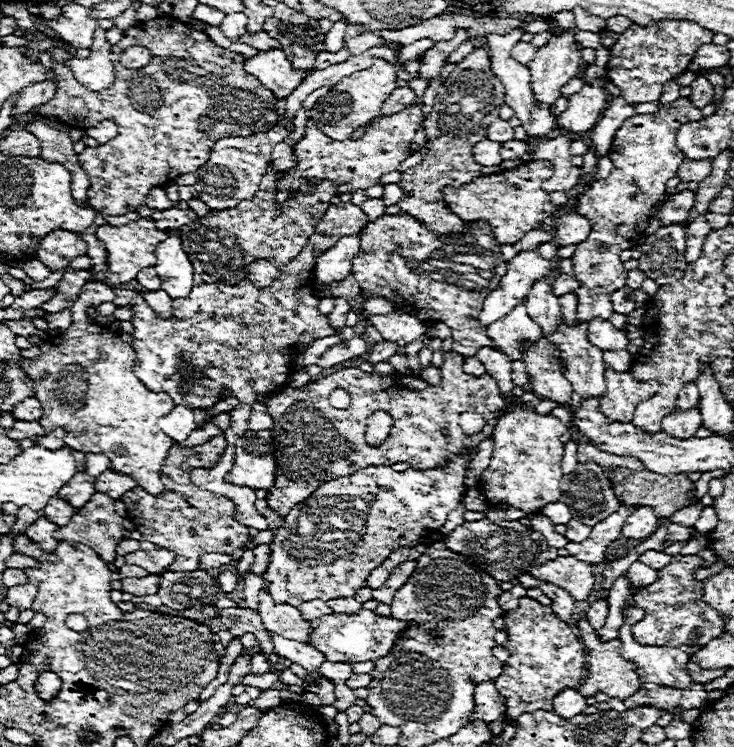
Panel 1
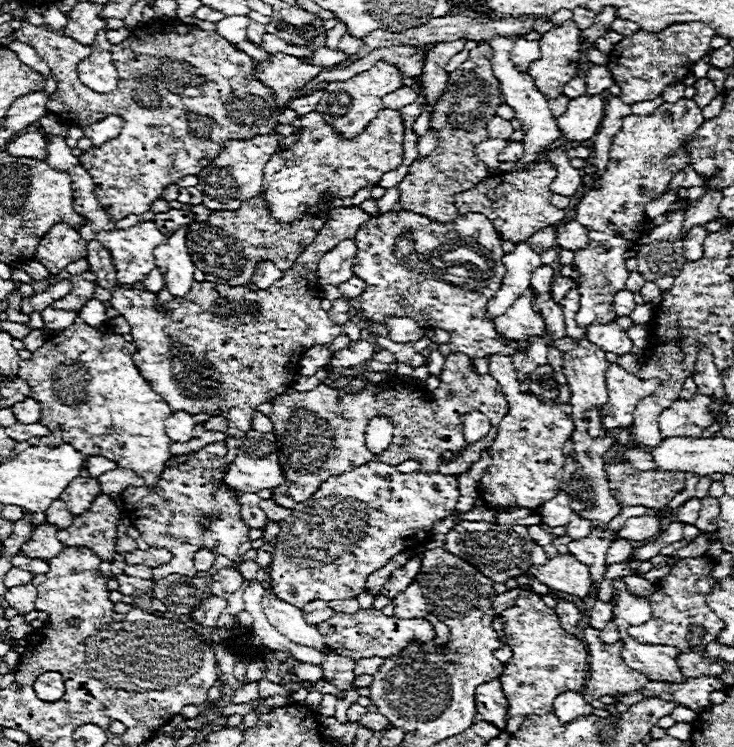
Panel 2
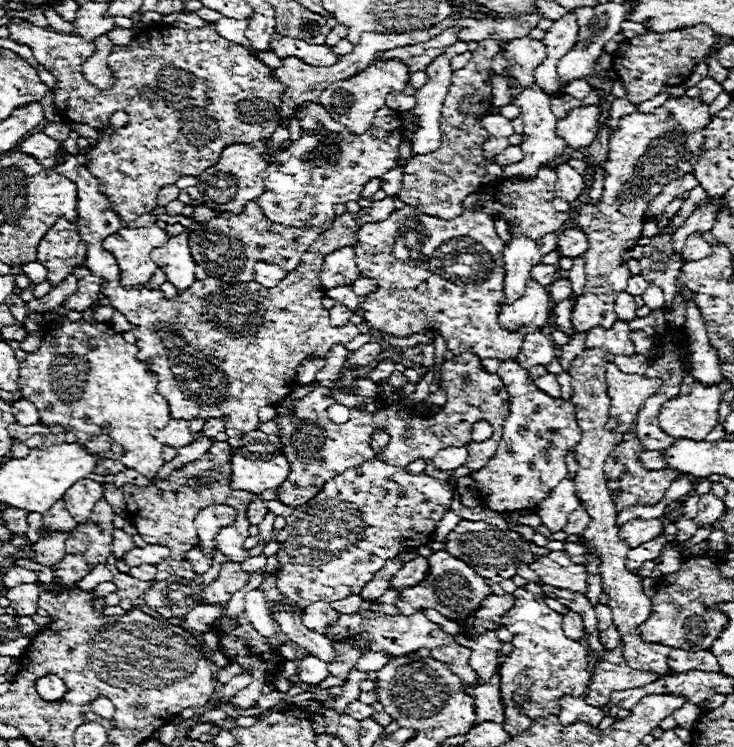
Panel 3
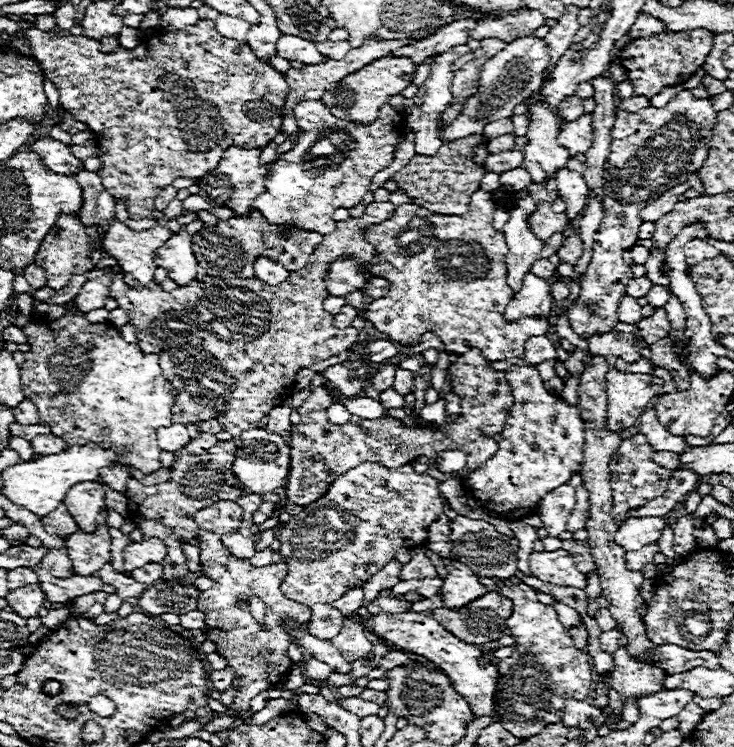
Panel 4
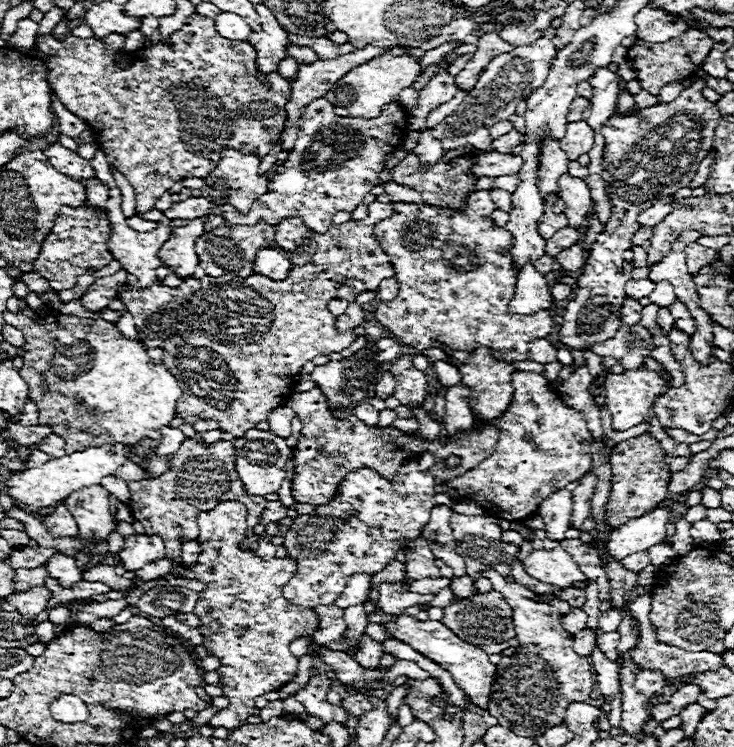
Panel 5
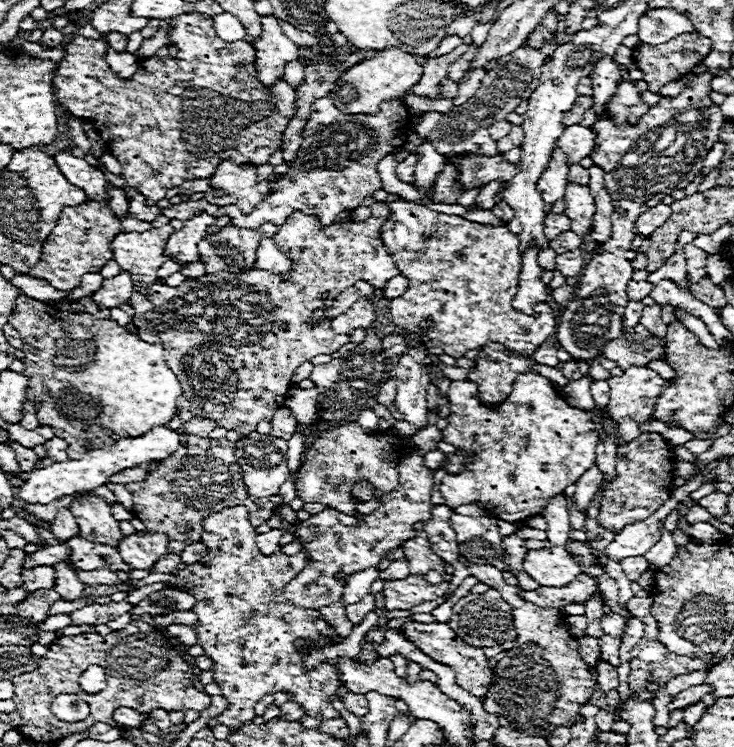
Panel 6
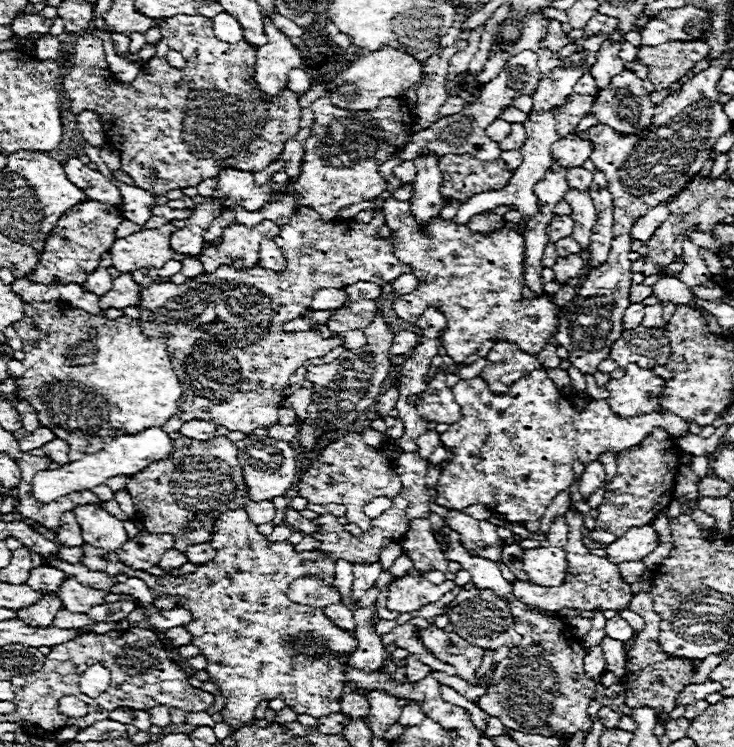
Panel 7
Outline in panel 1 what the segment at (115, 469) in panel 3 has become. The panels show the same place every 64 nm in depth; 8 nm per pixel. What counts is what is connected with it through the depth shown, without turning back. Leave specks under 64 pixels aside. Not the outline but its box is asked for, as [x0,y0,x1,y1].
[86,454,110,476]

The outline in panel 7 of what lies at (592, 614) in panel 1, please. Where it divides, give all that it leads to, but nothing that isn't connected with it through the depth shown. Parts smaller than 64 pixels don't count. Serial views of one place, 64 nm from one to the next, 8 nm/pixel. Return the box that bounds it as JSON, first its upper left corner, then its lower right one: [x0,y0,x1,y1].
[604,616,634,642]

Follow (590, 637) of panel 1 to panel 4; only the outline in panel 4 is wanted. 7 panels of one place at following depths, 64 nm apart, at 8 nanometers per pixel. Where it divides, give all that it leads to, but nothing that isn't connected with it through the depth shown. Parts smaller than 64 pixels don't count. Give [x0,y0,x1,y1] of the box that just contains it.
[592,648,666,728]

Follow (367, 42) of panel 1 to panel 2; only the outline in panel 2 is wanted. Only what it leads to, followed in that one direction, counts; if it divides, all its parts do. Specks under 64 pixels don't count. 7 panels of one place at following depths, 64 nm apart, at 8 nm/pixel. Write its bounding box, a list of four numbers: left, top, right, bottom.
[338,34,362,54]

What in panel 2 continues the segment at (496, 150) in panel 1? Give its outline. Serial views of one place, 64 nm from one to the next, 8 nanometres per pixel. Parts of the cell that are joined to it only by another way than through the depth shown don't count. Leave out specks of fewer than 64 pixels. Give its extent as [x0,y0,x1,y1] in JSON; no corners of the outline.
[476,138,506,168]

